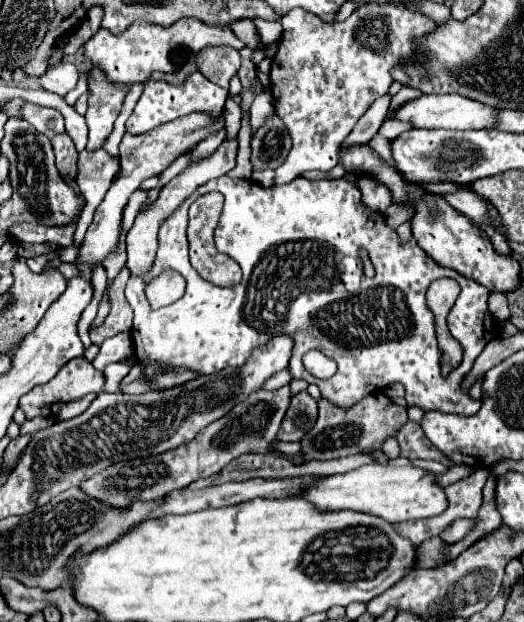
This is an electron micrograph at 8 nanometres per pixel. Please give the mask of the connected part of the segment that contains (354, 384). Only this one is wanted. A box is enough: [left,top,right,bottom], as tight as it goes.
[126,175,500,415]

